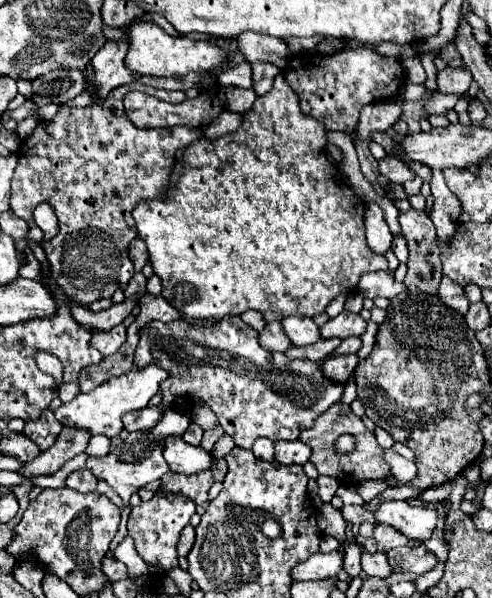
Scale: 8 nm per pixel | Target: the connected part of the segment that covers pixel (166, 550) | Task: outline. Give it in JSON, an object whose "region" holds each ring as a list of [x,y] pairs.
{"region":[[[157,493],[151,501],[133,507],[127,519],[127,533],[135,541],[135,549],[141,555],[141,559],[159,565],[161,573],[167,573],[171,567],[177,567],[177,539],[193,513],[195,513],[195,503],[179,493],[169,493],[169,495]]]}

